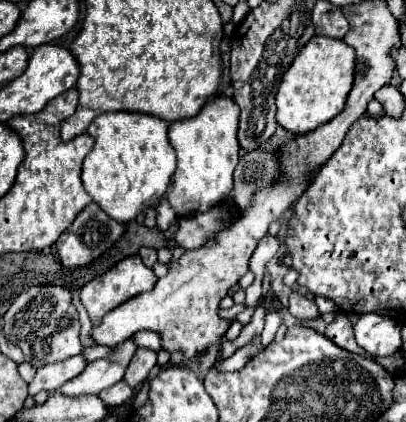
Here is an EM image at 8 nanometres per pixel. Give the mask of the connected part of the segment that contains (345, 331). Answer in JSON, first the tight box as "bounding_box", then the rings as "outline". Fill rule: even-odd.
{"bounding_box":[324,313,364,355],"outline":[[[336,313],[334,321],[326,325],[326,333],[324,333],[332,343],[336,343],[338,347],[350,351],[350,353],[358,353],[364,355],[364,349],[360,349],[360,345],[356,345],[354,337],[352,337],[352,323],[348,319],[348,315],[344,313]]]}

